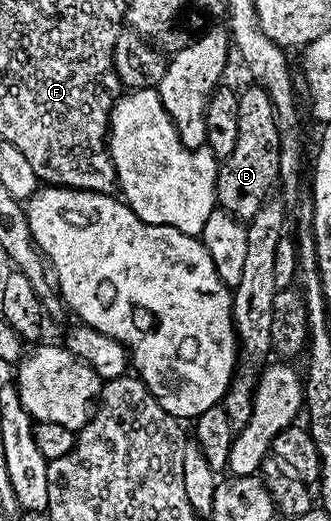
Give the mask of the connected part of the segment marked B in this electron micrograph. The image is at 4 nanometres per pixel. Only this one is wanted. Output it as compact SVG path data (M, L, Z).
M251 85L244 94L238 95L237 144L233 144L233 152L229 152L229 156L219 162L219 175L215 181L218 205L240 220L250 220L257 216L272 193L271 185L276 185L279 176L278 134L274 126L277 107L261 85Z

